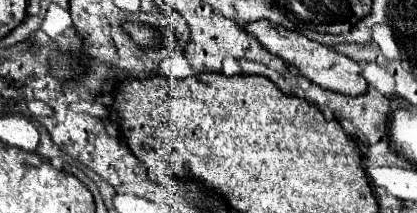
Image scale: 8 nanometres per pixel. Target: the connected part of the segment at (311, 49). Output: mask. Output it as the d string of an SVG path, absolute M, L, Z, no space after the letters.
M257 21L257 23L249 23L245 25L245 31L249 31L249 35L257 37L265 49L269 49L273 55L279 55L283 61L287 61L289 65L297 67L301 71L301 75L305 75L309 81L317 83L323 89L329 91L337 91L343 95L361 95L367 91L367 81L361 75L361 67L359 63L355 63L353 59L329 49L327 45L321 45L317 41L307 39L305 35L285 29L281 25L275 25L271 21Z

